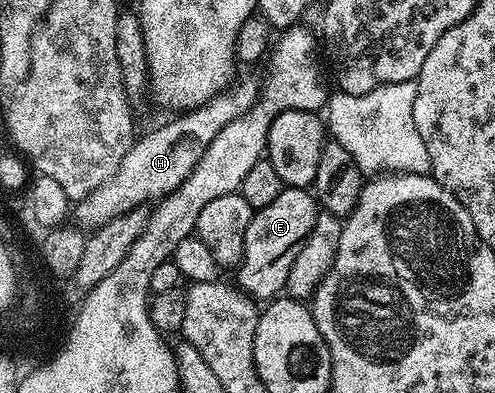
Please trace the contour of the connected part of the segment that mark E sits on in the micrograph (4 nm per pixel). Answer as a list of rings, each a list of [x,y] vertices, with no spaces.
[[[289,186],[283,189],[283,192],[279,194],[275,201],[268,202],[268,206],[257,209],[251,215],[250,221],[248,222],[248,230],[244,234],[242,262],[236,268],[239,280],[237,280],[237,283],[247,296],[258,302],[269,302],[281,297],[286,292],[288,274],[292,270],[295,258],[300,254],[302,245],[313,234],[314,224],[317,223],[319,215],[319,201],[307,189],[291,188]]]

